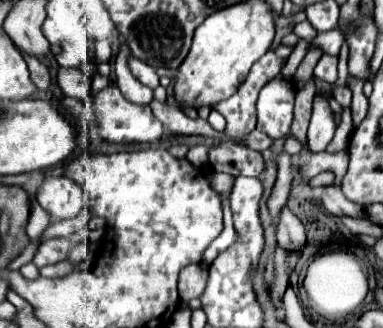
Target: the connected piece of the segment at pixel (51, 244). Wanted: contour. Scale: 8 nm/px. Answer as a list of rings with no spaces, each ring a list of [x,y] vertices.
[[[50,238],[50,240],[44,240],[38,246],[32,262],[38,268],[40,266],[46,266],[46,264],[56,264],[56,262],[62,262],[68,256],[68,250],[70,250],[70,242],[66,238]]]

